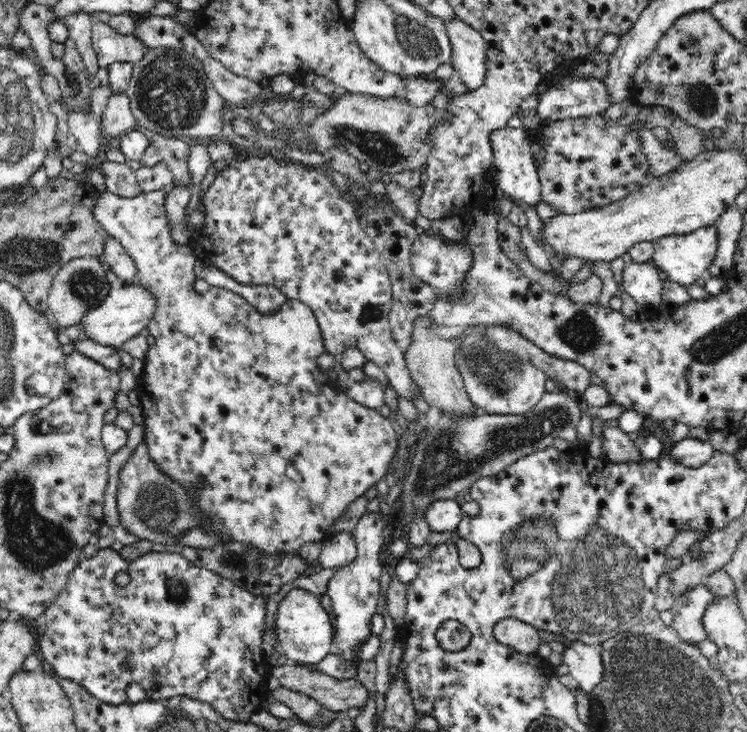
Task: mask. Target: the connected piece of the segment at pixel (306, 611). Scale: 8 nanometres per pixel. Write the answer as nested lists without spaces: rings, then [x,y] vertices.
[[[294,588],[278,603],[274,616],[281,654],[297,665],[315,666],[334,650],[334,626],[318,595]]]

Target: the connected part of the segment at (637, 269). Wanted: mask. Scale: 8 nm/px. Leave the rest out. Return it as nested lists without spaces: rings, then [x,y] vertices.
[[[652,262],[637,263],[624,267],[622,286],[624,291],[644,309],[655,309],[662,304],[663,281],[659,268]]]

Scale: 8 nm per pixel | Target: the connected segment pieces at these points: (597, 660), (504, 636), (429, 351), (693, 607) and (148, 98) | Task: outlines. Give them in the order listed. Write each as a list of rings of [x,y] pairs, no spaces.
[[[571,641],[564,648],[564,664],[571,670],[570,674],[578,681],[578,685],[589,697],[596,686],[602,682],[604,665],[599,645],[588,645]]]
[[[514,617],[496,622],[493,634],[500,644],[509,646],[514,651],[526,655],[536,655],[539,646],[543,643],[536,627]]]
[[[428,315],[416,319],[409,341],[404,344],[404,358],[410,376],[421,390],[429,405],[436,406],[445,413],[454,414],[454,418],[462,415],[473,415],[474,404],[469,399],[461,374],[457,371],[454,360],[457,346],[452,340],[440,336],[440,325],[432,323]]]
[[[705,585],[694,586],[675,598],[671,606],[674,620],[671,626],[681,640],[697,645],[708,639],[703,614],[707,612],[707,606],[716,600],[718,597],[710,593]]]
[[[148,48],[147,53],[133,63],[132,78],[125,93],[135,123],[150,132],[185,138],[193,143],[223,139],[222,106],[226,102],[216,92],[203,62],[184,49]]]

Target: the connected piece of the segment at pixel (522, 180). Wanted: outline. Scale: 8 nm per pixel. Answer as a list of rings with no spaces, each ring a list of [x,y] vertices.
[[[505,126],[503,129],[495,130],[490,134],[494,153],[494,182],[505,193],[516,200],[526,202],[536,207],[541,202],[542,188],[536,160],[533,159],[532,140],[527,130],[522,126],[511,128]]]

